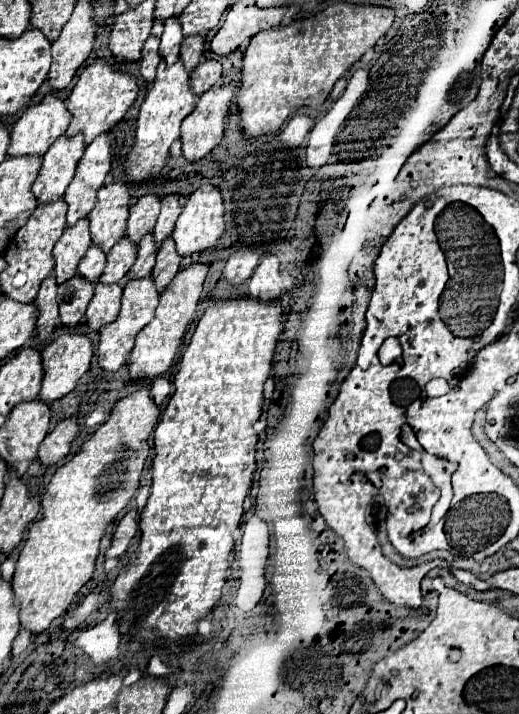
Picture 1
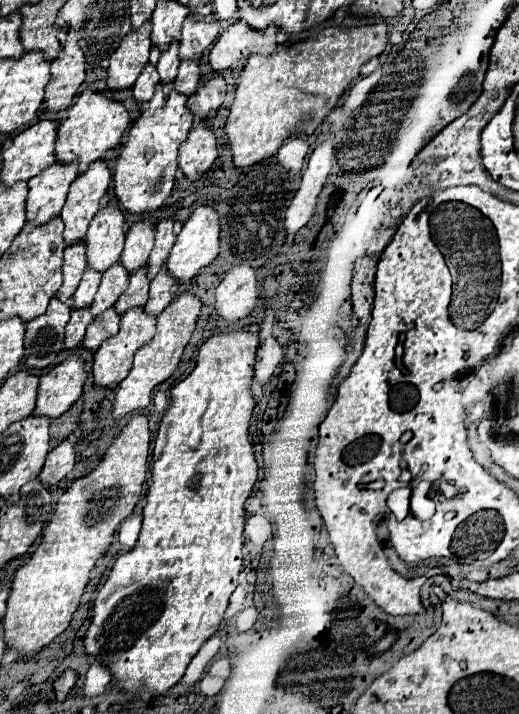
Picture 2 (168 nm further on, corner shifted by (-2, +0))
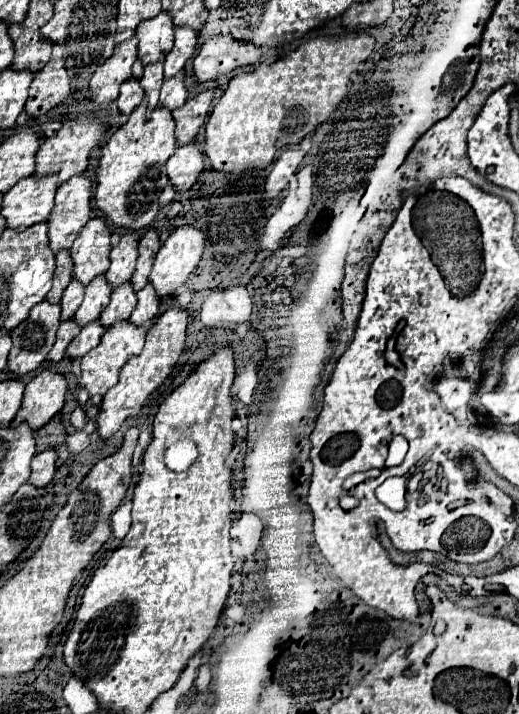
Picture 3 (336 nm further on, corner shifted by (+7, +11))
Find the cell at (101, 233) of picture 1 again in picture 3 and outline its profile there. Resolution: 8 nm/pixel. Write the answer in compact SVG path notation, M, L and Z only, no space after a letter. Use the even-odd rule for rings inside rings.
M92 217L76 237L70 255L74 259L74 277L88 285L96 275L106 273L110 267L110 229L104 217Z

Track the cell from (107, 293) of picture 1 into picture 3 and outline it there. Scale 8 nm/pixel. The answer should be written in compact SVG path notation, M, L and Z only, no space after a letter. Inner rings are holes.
M100 319L90 321L90 323L84 325L84 327L80 329L80 333L72 339L72 343L70 343L68 349L66 349L66 355L72 357L72 359L84 357L90 349L94 349L94 347L100 343L102 333L104 333L104 325L100 323Z

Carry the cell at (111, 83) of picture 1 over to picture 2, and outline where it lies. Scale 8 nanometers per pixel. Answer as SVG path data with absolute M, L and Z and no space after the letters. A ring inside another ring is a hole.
M83 92L77 98L77 104L73 108L69 108L69 116L67 120L63 120L59 124L57 130L57 144L55 144L55 158L57 162L73 162L77 160L79 164L79 174L83 174L91 162L99 160L107 150L115 148L125 132L125 128L129 126L129 114L123 108L121 102L109 100L105 94L101 92Z

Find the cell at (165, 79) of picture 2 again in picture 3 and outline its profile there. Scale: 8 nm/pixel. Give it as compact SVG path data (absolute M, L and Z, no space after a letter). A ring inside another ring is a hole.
M156 61L156 63L150 63L144 67L144 75L142 75L142 89L146 93L146 101L148 101L148 109L154 109L154 99L150 95L154 95L156 91L160 91L162 87L162 81L164 81L164 73L162 73L162 61Z

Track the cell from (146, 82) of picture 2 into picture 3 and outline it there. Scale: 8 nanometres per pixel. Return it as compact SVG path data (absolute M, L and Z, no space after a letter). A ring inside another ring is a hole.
M130 77L128 81L122 83L120 87L120 95L118 95L118 109L120 113L132 113L144 99L144 91L140 87L140 79Z

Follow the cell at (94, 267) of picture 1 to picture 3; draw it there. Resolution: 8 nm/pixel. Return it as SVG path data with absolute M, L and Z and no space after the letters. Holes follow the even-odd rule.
M72 279L68 283L64 295L62 295L62 301L60 301L60 305L62 305L62 319L74 317L78 305L82 303L82 297L84 297L84 285L80 285L80 281Z

